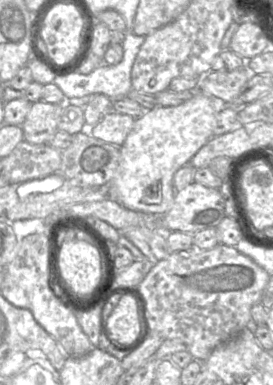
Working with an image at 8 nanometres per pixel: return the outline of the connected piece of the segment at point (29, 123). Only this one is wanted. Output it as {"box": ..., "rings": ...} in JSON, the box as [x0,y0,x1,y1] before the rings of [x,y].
{"box":[21,101,63,145],"rings":[[[44,101],[33,103],[21,125],[24,141],[33,145],[48,143],[58,131],[62,109],[63,105]]]}

